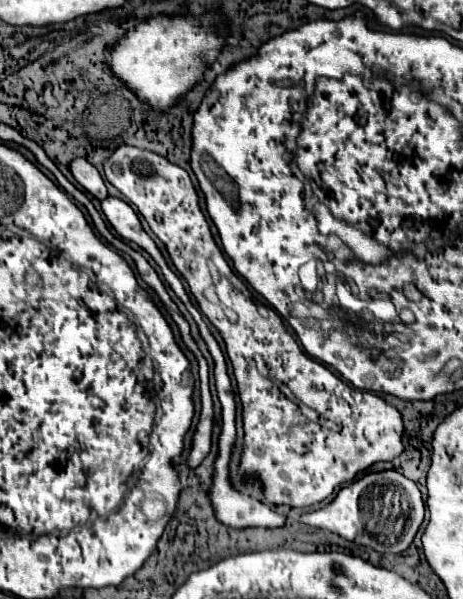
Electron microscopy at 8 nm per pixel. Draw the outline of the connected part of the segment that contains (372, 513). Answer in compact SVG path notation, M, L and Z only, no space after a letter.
M382 470L382 472L368 472L362 478L354 480L352 486L342 488L334 502L320 508L320 512L308 512L300 518L304 524L330 530L346 540L352 540L362 546L370 546L376 552L404 552L422 520L424 520L424 500L420 488L396 470Z

